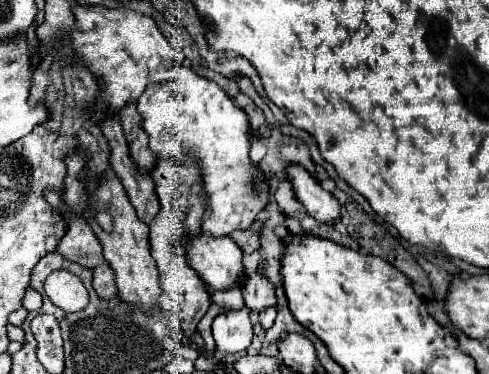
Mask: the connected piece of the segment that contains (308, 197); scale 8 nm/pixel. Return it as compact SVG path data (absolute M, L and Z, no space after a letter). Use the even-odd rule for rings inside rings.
M288 165L286 171L292 183L292 191L296 199L302 203L302 207L308 211L308 215L322 223L332 223L338 219L340 205L332 193L324 191L320 183L300 165Z

